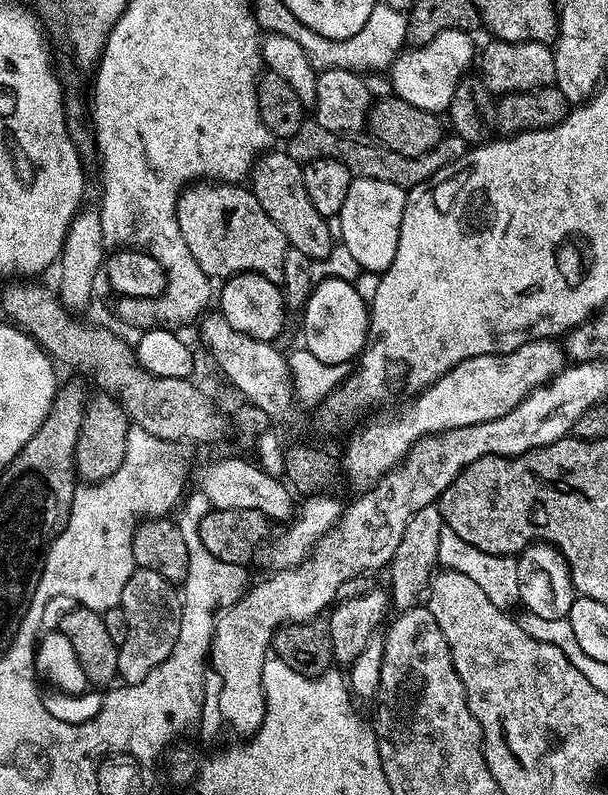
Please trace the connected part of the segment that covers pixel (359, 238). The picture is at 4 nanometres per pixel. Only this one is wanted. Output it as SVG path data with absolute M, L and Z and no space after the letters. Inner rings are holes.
M374 178L353 179L350 190L346 190L346 202L338 217L338 234L343 246L348 248L359 269L379 274L389 268L397 254L398 234L401 233L402 214L406 206L407 191L391 182Z

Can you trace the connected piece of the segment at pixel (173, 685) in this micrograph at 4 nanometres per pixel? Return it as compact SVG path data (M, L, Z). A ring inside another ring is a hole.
M198 492L195 495L195 498L185 499L181 507L182 516L178 516L176 520L190 557L187 578L182 585L183 614L178 642L174 644L170 657L159 663L142 682L126 685L126 738L120 740L124 748L128 748L141 759L155 756L167 739L181 733L180 727L184 720L192 720L199 714L199 698L204 688L204 676L208 674L217 615L223 605L236 604L248 584L245 572L247 569L243 565L222 562L203 545L201 522L212 507L203 493Z

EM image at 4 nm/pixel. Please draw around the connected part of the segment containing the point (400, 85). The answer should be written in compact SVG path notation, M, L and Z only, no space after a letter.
M446 30L438 34L438 38L434 38L429 44L412 46L401 51L392 61L391 91L401 100L410 102L410 106L418 106L422 110L437 114L447 113L450 98L454 94L454 86L458 86L460 79L471 69L468 68L471 64L473 67L478 48L472 45L472 39L469 33Z

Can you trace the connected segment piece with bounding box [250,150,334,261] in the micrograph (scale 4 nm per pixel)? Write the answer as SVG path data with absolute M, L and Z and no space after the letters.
M268 150L253 163L250 173L250 191L258 198L258 206L270 214L270 222L282 230L289 245L296 248L309 261L326 259L334 245L334 232L328 229L329 221L314 210L314 202L310 202L310 194L306 194L304 185L304 169L300 162L288 156L287 151Z

